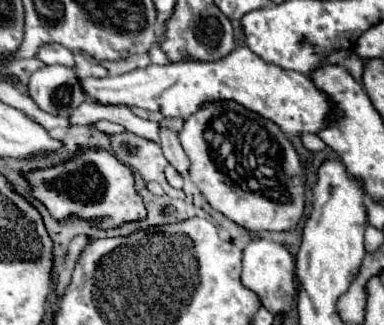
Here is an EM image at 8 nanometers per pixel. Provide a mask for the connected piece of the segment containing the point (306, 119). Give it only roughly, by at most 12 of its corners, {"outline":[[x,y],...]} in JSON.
{"outline":[[240,46],[82,78],[104,106],[192,116],[234,100],[290,136],[326,126],[328,98],[306,74]]}

